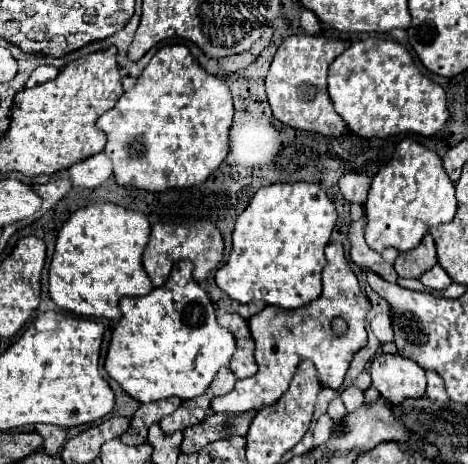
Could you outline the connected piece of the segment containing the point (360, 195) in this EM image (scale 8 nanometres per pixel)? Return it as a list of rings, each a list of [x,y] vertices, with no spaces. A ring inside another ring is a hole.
[[[347,173],[339,181],[339,189],[341,189],[343,197],[347,201],[359,203],[359,205],[365,203],[369,185],[371,185],[371,179],[367,175],[361,175],[361,173]]]

